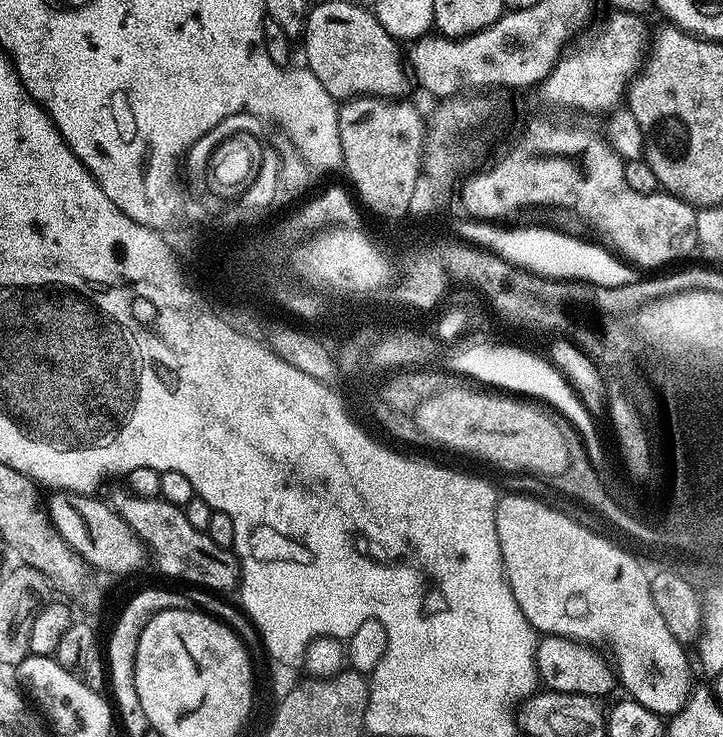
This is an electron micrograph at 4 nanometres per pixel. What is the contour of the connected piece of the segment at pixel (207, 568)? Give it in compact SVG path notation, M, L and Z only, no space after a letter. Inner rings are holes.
M125 494L114 500L114 507L144 543L145 549L156 559L156 564L168 576L185 580L188 586L226 594L240 583L240 561L235 551L218 546L208 537L207 531L199 532L190 526L183 507L159 498L148 499Z

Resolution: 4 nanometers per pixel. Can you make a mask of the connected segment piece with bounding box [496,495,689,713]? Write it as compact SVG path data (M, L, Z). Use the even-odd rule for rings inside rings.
M501 495L496 501L496 537L500 543L500 560L504 564L504 575L508 578L508 585L514 594L514 602L518 602L518 606L522 610L522 614L526 614L526 618L532 623L537 633L547 634L549 636L559 636L565 640L579 640L587 642L593 646L604 646L600 644L609 644L612 647L610 651L611 659L614 661L615 671L618 673L619 683L624 684L624 688L629 697L637 700L642 706L646 706L646 710L656 713L656 658L662 658L662 666L660 670L666 674L660 676L680 676L686 672L688 665L688 656L684 654L685 645L681 641L674 638L674 634L670 634L670 626L666 626L662 614L658 614L658 606L654 606L654 598L651 597L650 576L645 572L643 563L639 563L624 548L619 548L616 544L611 544L604 536L599 536L596 532L591 532L588 528L583 528L576 520L571 520L564 512L559 512L556 508L551 508L548 504L543 504L540 500L535 500L532 496L504 496Z

